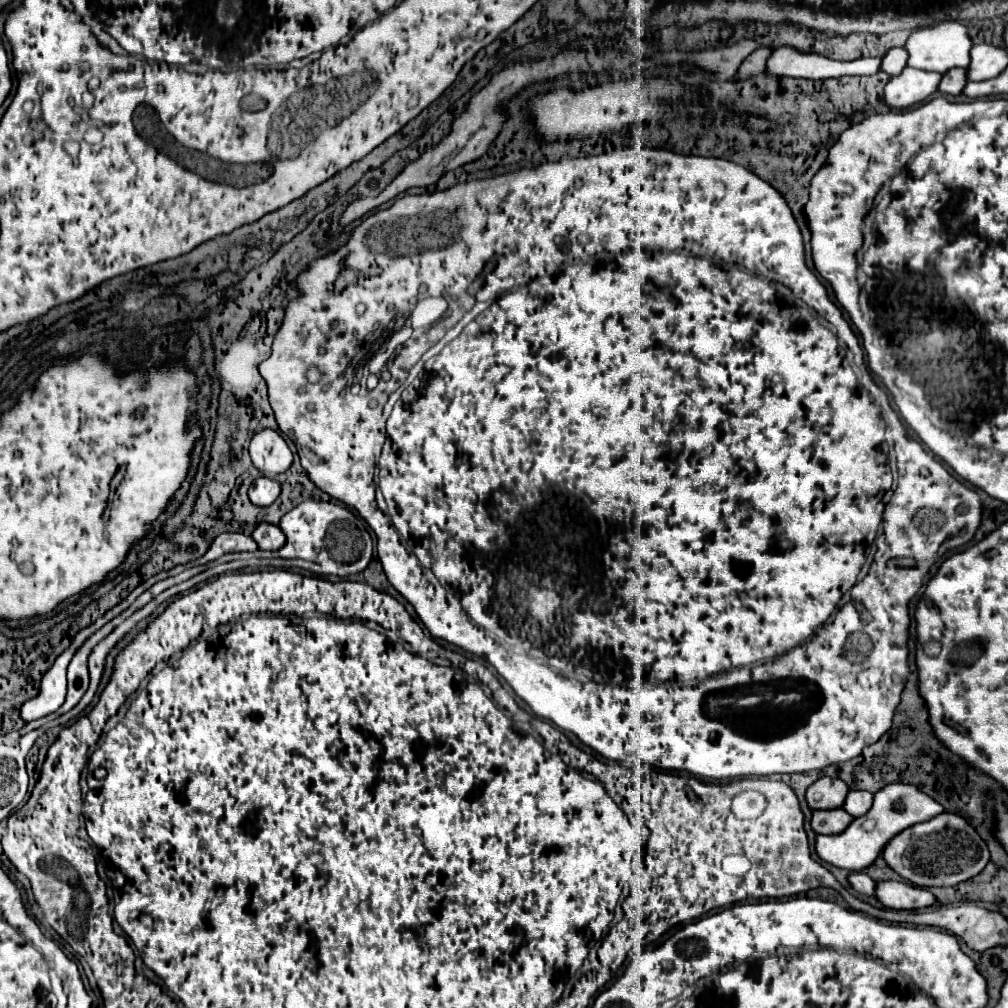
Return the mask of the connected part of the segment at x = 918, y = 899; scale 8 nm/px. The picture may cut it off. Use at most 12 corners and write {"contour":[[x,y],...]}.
{"contour":[[876,882],[876,898],[892,910],[934,904],[926,888],[908,882]]}

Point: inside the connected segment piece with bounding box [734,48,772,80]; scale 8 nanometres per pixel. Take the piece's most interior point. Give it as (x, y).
(754, 64)

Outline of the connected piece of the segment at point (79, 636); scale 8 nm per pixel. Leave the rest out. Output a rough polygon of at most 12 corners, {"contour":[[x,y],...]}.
{"contour":[[98,620],[76,632],[44,674],[40,694],[20,708],[24,722],[56,712],[66,698],[66,668]]}

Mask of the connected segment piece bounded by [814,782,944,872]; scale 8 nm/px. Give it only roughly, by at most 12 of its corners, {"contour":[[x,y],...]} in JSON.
{"contour":[[888,784],[840,834],[818,834],[824,862],[850,872],[894,834],[944,808],[916,786]]}

